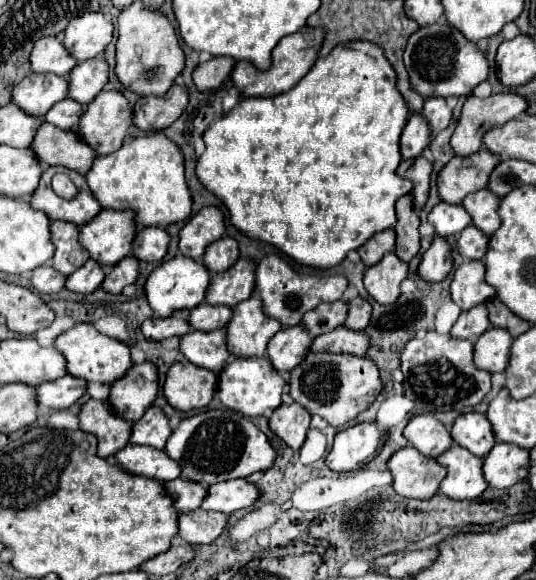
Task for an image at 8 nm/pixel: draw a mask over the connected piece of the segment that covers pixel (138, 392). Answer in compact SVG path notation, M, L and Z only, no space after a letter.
M147 360L143 364L135 364L123 378L111 384L109 402L121 418L137 422L145 414L145 408L155 402L157 392L157 366Z

